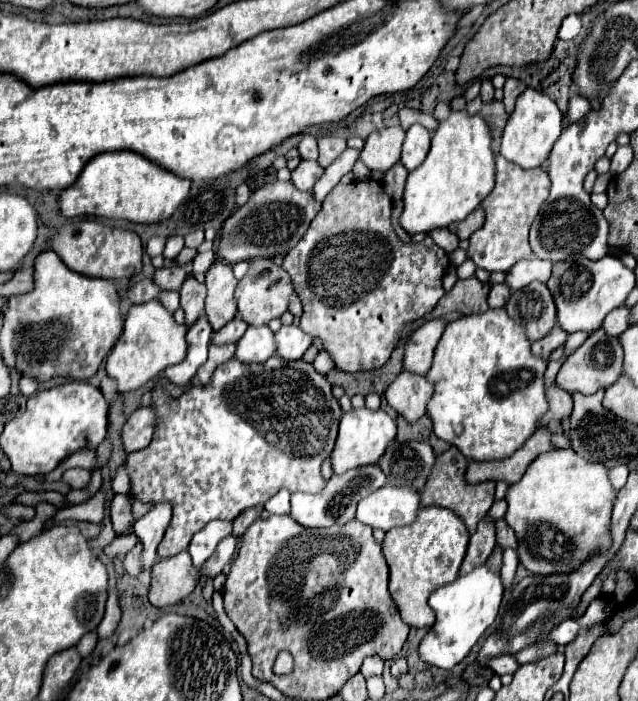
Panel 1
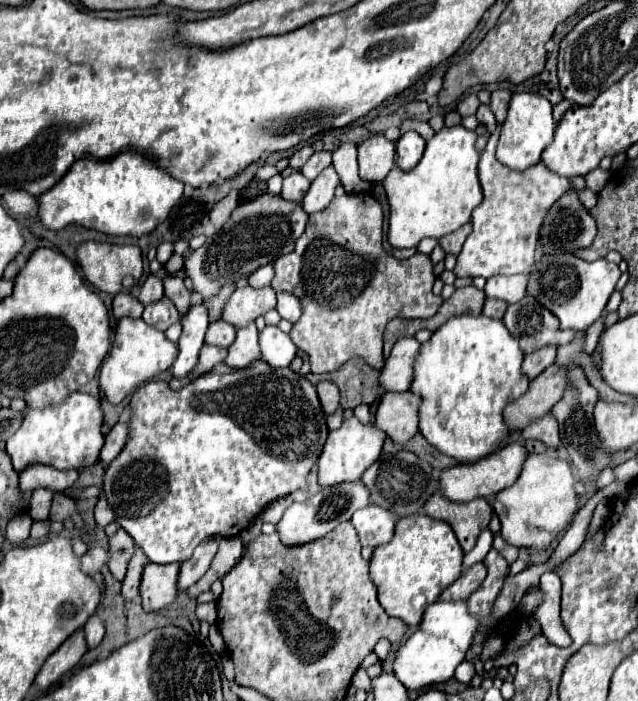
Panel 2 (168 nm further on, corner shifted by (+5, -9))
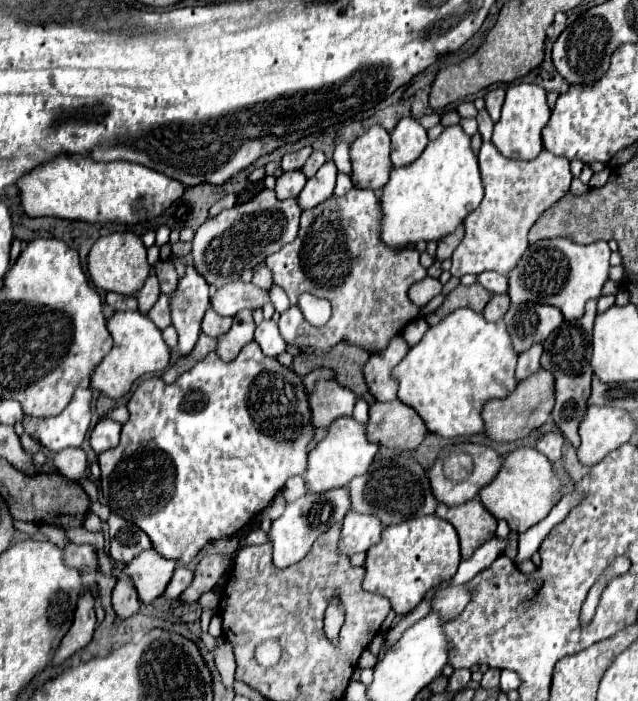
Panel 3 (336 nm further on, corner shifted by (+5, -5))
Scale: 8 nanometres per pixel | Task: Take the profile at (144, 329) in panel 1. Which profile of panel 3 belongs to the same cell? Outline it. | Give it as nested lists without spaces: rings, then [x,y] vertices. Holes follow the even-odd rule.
[[[160,294],[158,302],[154,304],[154,308],[148,312],[148,316],[140,314],[140,312],[116,312],[110,320],[108,320],[108,332],[114,338],[114,346],[110,350],[110,354],[100,362],[100,366],[94,370],[92,374],[92,386],[96,390],[100,390],[102,394],[110,396],[110,398],[120,398],[124,394],[128,394],[128,390],[132,388],[132,384],[150,372],[158,372],[164,370],[170,362],[170,348],[162,338],[162,332],[166,326],[172,324],[172,312],[170,312],[170,298],[166,294]]]

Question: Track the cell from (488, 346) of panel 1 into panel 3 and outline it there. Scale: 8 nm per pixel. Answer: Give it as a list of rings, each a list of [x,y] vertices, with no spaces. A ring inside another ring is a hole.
[[[458,308],[430,328],[394,368],[400,382],[398,398],[412,406],[426,428],[442,438],[484,432],[480,412],[488,400],[506,398],[518,386],[514,378],[518,354],[512,348],[504,322],[486,322],[480,312]]]

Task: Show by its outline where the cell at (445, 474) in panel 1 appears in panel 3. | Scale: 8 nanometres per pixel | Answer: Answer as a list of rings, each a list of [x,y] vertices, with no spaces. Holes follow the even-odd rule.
[[[470,500],[460,506],[438,504],[436,516],[448,520],[456,528],[460,536],[462,558],[468,558],[480,544],[490,540],[496,530],[496,518],[484,508],[480,500]]]

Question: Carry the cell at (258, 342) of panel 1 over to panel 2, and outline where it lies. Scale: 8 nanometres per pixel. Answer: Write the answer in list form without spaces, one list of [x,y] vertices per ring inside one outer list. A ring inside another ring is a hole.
[[[250,322],[250,326],[238,328],[236,332],[236,340],[230,344],[228,348],[228,356],[226,356],[226,364],[234,370],[238,368],[246,368],[248,364],[252,364],[254,360],[260,358],[260,346],[258,346],[258,330],[256,324]]]

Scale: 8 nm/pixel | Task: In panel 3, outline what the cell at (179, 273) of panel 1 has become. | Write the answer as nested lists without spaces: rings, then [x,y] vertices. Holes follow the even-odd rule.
[[[150,274],[144,282],[144,286],[138,290],[136,298],[138,298],[138,304],[140,304],[140,312],[142,314],[148,314],[148,310],[156,304],[160,296],[160,284],[158,284],[158,278],[156,274]]]

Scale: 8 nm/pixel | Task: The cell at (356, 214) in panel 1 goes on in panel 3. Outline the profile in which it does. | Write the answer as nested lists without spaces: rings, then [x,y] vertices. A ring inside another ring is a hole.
[[[352,188],[344,196],[332,196],[326,202],[318,204],[314,210],[302,212],[300,220],[300,232],[298,238],[292,244],[286,244],[280,252],[270,254],[266,258],[266,266],[270,268],[274,276],[274,284],[284,288],[284,292],[292,300],[292,308],[286,310],[280,320],[280,334],[290,346],[310,346],[314,354],[326,354],[336,344],[352,344],[368,350],[370,354],[382,352],[388,342],[402,332],[402,328],[418,318],[422,314],[422,306],[416,306],[408,298],[408,290],[412,284],[424,280],[428,276],[426,268],[420,264],[420,252],[418,250],[402,250],[402,248],[390,248],[382,244],[380,240],[380,202],[374,196],[372,190],[358,190]],[[302,292],[310,292],[318,298],[326,298],[332,304],[332,318],[328,324],[316,328],[306,322],[302,312],[296,308],[296,298]]]

